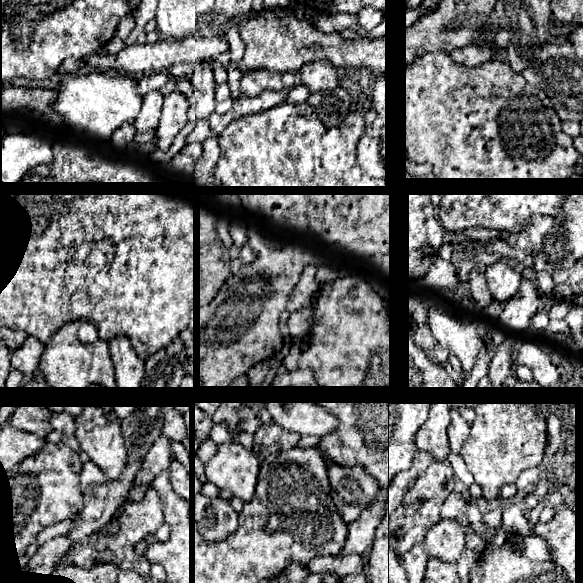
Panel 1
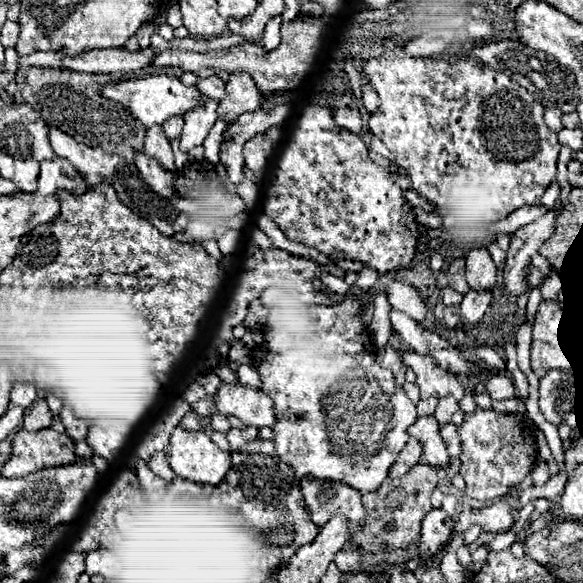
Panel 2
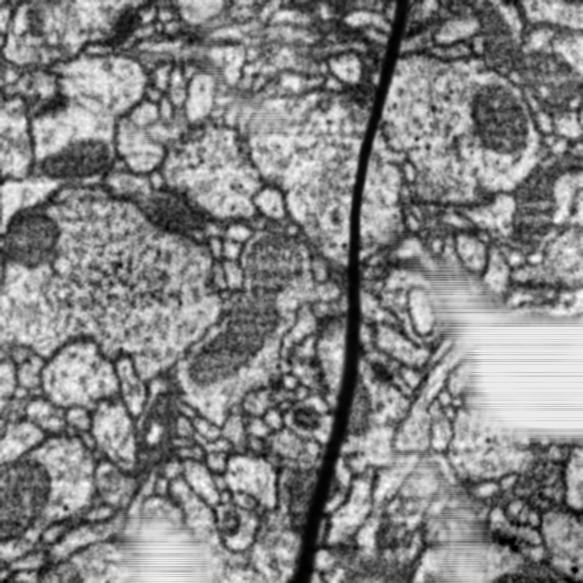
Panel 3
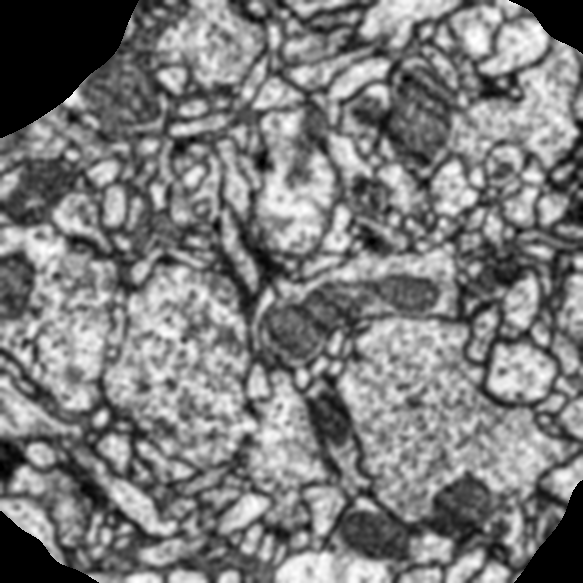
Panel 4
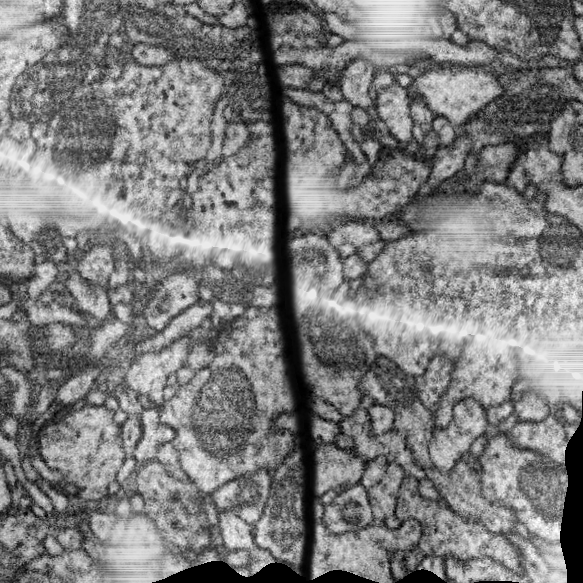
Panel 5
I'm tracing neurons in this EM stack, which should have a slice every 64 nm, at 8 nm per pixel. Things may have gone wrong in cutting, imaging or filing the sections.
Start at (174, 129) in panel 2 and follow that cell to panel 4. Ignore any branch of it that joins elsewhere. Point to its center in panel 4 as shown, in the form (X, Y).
(251, 540)

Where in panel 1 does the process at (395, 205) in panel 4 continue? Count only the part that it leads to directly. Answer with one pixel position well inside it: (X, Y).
(267, 440)

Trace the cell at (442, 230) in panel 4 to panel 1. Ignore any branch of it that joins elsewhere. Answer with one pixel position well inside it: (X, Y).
(230, 411)

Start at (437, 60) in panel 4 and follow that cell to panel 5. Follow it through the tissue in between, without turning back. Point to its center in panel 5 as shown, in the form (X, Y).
(233, 560)

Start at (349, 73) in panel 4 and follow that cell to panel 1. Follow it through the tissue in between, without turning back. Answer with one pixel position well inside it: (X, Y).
(362, 531)

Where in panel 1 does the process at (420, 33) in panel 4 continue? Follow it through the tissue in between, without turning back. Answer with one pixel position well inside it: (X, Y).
(356, 582)

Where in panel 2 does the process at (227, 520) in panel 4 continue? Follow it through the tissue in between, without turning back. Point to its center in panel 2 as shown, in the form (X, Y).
(198, 122)

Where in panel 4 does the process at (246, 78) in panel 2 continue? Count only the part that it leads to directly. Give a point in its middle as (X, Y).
(186, 544)

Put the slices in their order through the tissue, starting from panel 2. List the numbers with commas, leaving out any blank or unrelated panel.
2, 5, 1, 3, 4

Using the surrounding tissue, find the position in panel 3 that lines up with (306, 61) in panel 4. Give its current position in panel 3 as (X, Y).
(412, 476)

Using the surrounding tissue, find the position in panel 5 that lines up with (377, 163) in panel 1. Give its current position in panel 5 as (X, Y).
(218, 149)

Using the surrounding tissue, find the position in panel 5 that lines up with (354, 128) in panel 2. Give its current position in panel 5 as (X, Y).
(236, 141)

